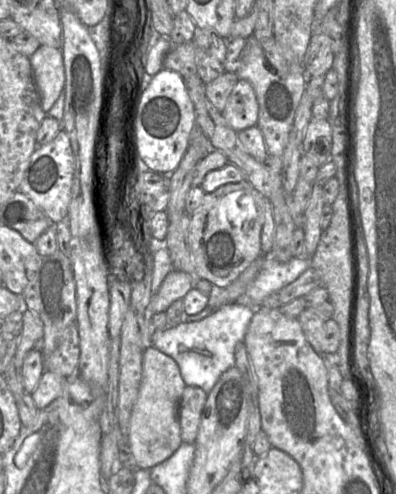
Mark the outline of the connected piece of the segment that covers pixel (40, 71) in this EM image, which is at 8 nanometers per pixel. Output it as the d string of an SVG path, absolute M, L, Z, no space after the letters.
M41 45L30 57L31 69L41 107L47 113L65 87L65 69L61 48Z

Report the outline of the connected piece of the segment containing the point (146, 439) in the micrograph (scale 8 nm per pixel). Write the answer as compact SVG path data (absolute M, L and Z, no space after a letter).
M154 346L148 347L142 359L142 378L129 425L129 446L138 469L151 469L168 459L182 444L178 407L186 384L177 363Z

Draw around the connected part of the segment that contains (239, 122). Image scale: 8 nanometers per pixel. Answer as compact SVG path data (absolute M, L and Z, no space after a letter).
M238 80L221 113L236 132L257 125L258 102L250 82Z

